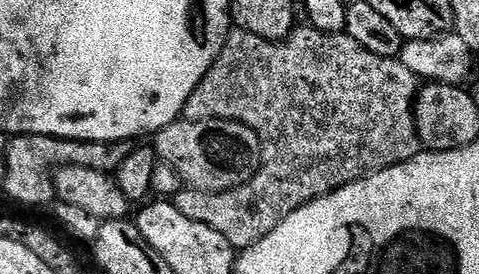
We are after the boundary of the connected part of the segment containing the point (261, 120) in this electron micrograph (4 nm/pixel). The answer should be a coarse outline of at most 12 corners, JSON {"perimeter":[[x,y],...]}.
{"perimeter":[[232,30],[183,107],[262,164],[177,213],[253,246],[409,161],[417,77],[346,33]]}

